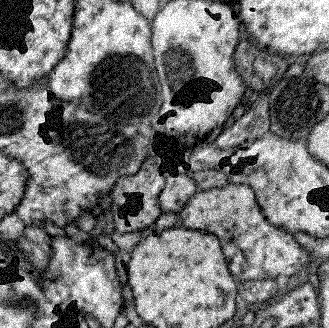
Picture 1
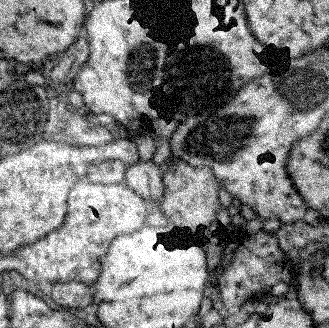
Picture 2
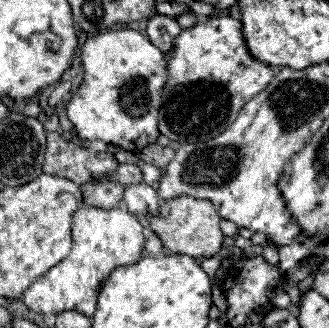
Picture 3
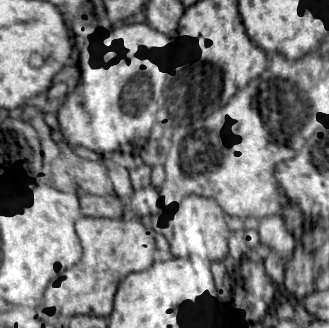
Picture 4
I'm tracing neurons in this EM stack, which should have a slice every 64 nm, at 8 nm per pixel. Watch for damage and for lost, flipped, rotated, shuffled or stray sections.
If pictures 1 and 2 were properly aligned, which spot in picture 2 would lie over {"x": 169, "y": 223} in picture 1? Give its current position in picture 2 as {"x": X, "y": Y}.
{"x": 160, "y": 218}

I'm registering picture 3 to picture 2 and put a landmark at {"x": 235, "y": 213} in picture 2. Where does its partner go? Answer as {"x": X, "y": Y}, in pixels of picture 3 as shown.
{"x": 238, "y": 236}

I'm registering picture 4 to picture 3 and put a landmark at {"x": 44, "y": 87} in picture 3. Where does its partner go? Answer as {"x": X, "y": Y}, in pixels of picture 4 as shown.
{"x": 34, "y": 95}

